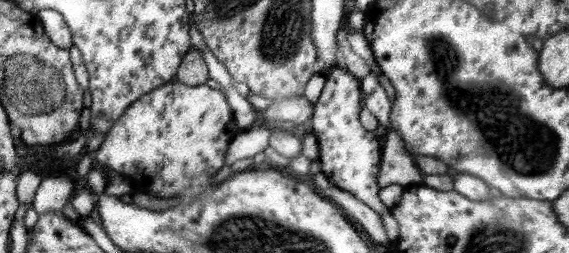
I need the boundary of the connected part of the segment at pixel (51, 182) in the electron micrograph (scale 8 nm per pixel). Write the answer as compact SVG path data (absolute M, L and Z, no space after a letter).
M48 177L42 179L31 207L40 215L46 212L63 212L64 205L73 198L74 178L66 177Z

